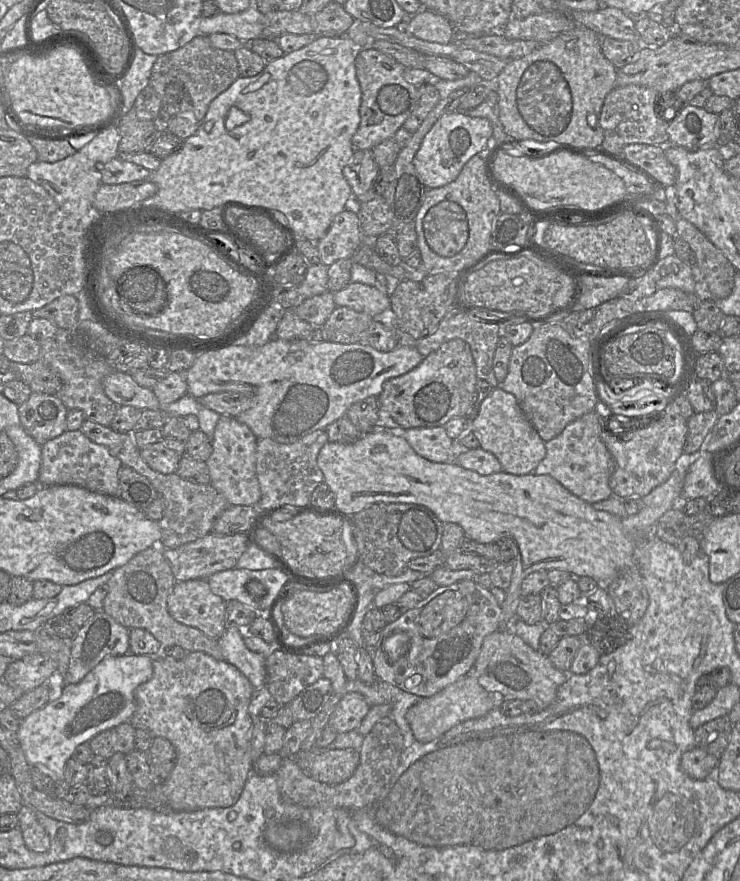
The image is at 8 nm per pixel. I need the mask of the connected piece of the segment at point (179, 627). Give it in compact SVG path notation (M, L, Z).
M151 546L135 555L127 564L115 569L109 581L103 611L122 626L150 632L163 647L177 645L187 652L204 652L217 660L224 660L217 639L212 639L197 628L183 625L169 614L167 599L176 580L163 549Z

